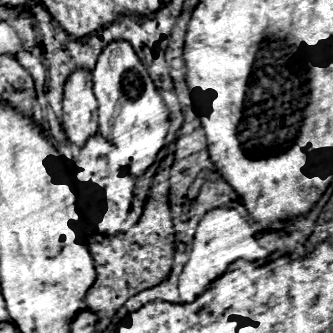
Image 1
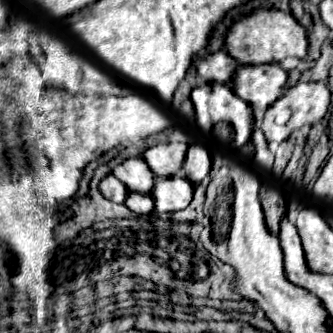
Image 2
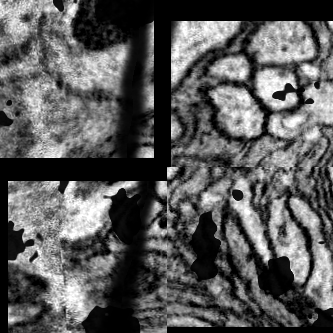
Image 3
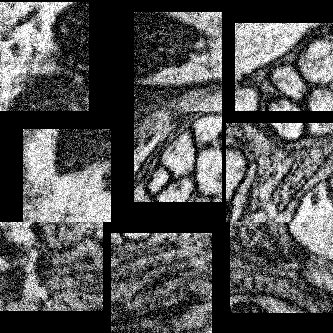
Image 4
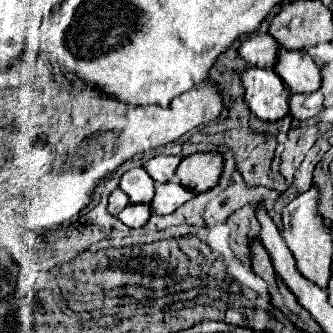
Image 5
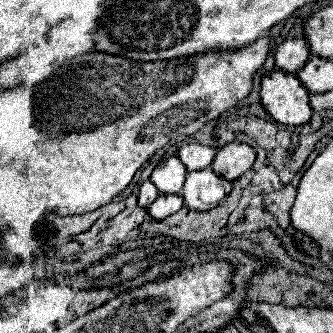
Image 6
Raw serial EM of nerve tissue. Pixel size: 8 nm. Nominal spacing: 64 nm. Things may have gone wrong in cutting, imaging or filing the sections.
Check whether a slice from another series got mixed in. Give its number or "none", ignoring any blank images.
1

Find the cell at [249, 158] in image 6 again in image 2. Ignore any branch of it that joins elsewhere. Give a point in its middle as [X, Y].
[199, 161]

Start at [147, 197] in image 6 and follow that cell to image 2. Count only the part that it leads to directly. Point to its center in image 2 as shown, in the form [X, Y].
[115, 190]

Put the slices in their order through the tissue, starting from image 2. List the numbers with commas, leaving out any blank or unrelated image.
2, 3, 5, 4, 6

